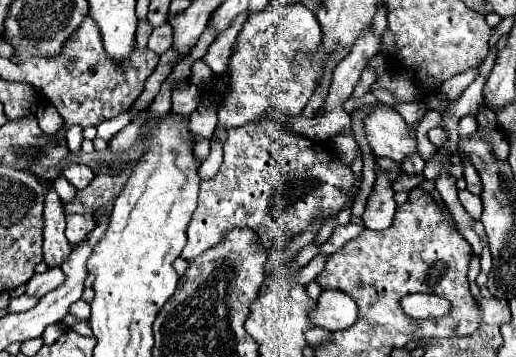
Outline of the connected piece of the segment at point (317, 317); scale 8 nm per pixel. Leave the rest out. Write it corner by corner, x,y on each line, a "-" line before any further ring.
322,291
316,307
308,311
308,317
314,325
320,325
328,331
348,329
356,321
358,307
354,299
342,291

